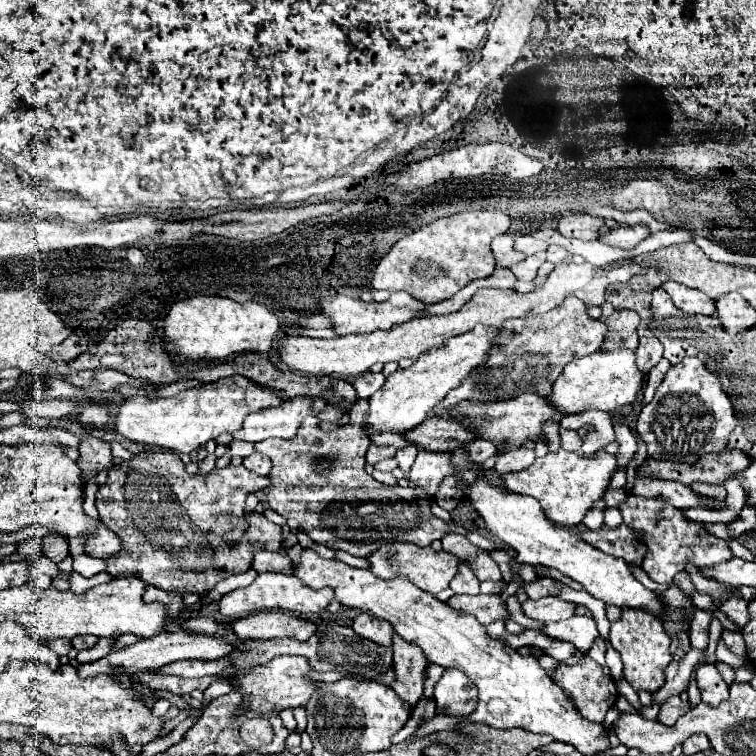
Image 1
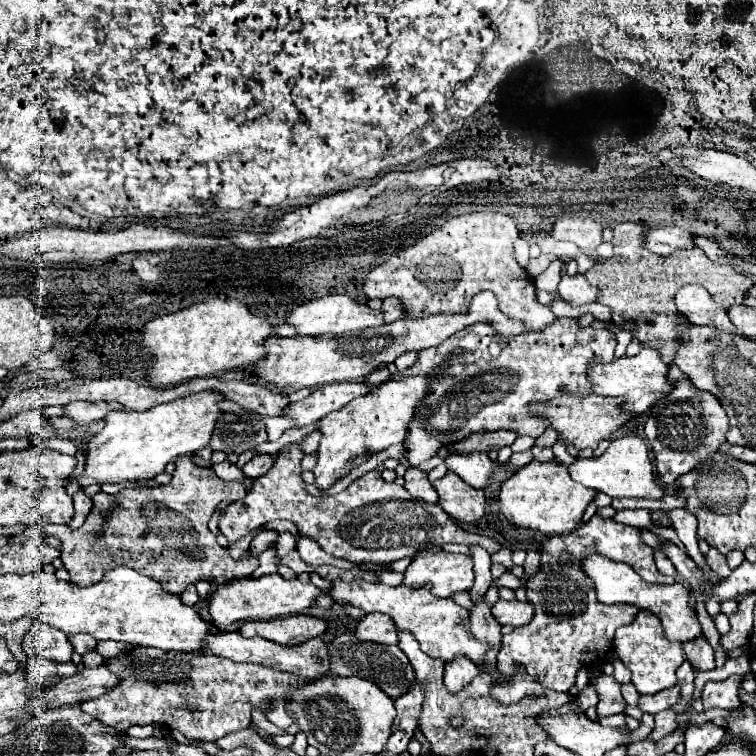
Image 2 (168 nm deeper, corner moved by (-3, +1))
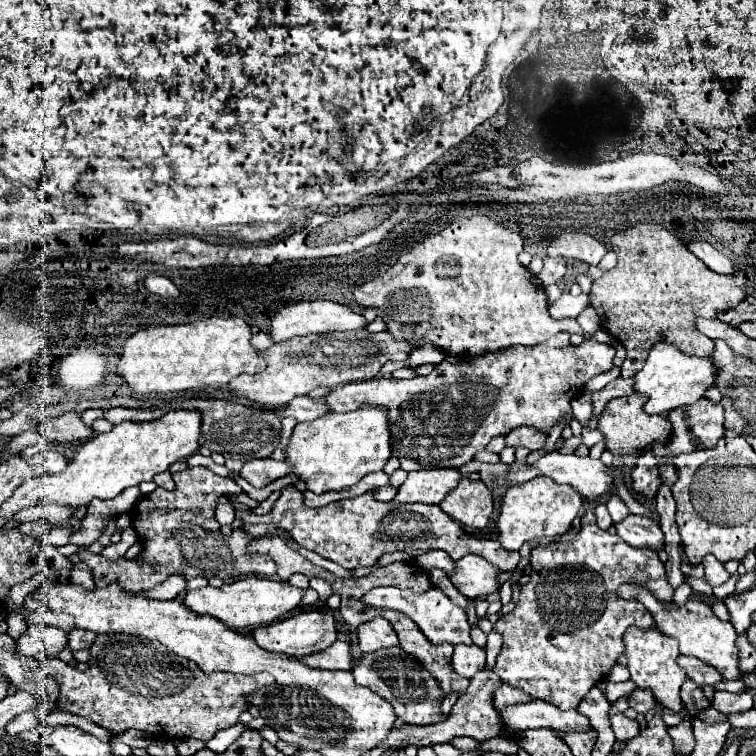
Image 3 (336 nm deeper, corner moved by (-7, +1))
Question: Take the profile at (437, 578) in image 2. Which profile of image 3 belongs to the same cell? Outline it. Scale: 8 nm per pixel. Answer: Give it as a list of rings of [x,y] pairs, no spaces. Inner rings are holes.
[[[468,554],[456,562],[456,572],[450,580],[466,598],[476,600],[500,590],[498,574],[500,568],[476,554]]]

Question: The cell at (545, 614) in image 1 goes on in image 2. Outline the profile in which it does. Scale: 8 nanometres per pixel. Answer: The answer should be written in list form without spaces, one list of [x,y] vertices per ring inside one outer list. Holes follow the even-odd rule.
[[[498,600],[492,606],[492,614],[500,626],[508,626],[508,624],[510,626],[524,626],[534,616],[534,604],[532,602],[518,602],[518,600],[514,600],[514,602]]]

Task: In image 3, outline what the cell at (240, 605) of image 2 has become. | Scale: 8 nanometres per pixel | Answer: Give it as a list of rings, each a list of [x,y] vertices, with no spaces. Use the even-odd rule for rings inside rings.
[[[248,576],[242,580],[234,580],[232,584],[222,584],[220,588],[204,586],[200,590],[188,590],[182,598],[184,606],[196,614],[210,614],[222,620],[228,628],[258,628],[280,620],[284,614],[292,612],[304,596],[302,588],[294,588],[282,580],[268,580],[258,576]]]

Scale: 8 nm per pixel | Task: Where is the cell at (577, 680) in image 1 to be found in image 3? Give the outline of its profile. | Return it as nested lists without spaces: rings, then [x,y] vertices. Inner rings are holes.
[[[624,714],[610,716],[610,722],[612,722],[612,728],[616,732],[616,740],[620,740],[620,742],[628,742],[634,736],[638,736],[638,732],[640,732],[640,724],[636,720],[626,718]]]

